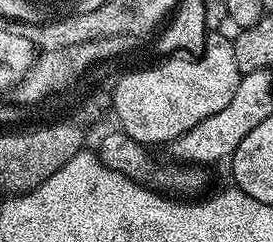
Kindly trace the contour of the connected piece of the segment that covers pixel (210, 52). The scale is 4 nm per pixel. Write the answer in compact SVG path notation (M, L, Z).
M225 33L206 34L205 50L199 57L173 57L170 63L122 74L114 85L111 104L121 122L120 130L142 145L169 145L204 118L219 113L231 101L242 78L239 65L235 65L232 38L221 34Z

